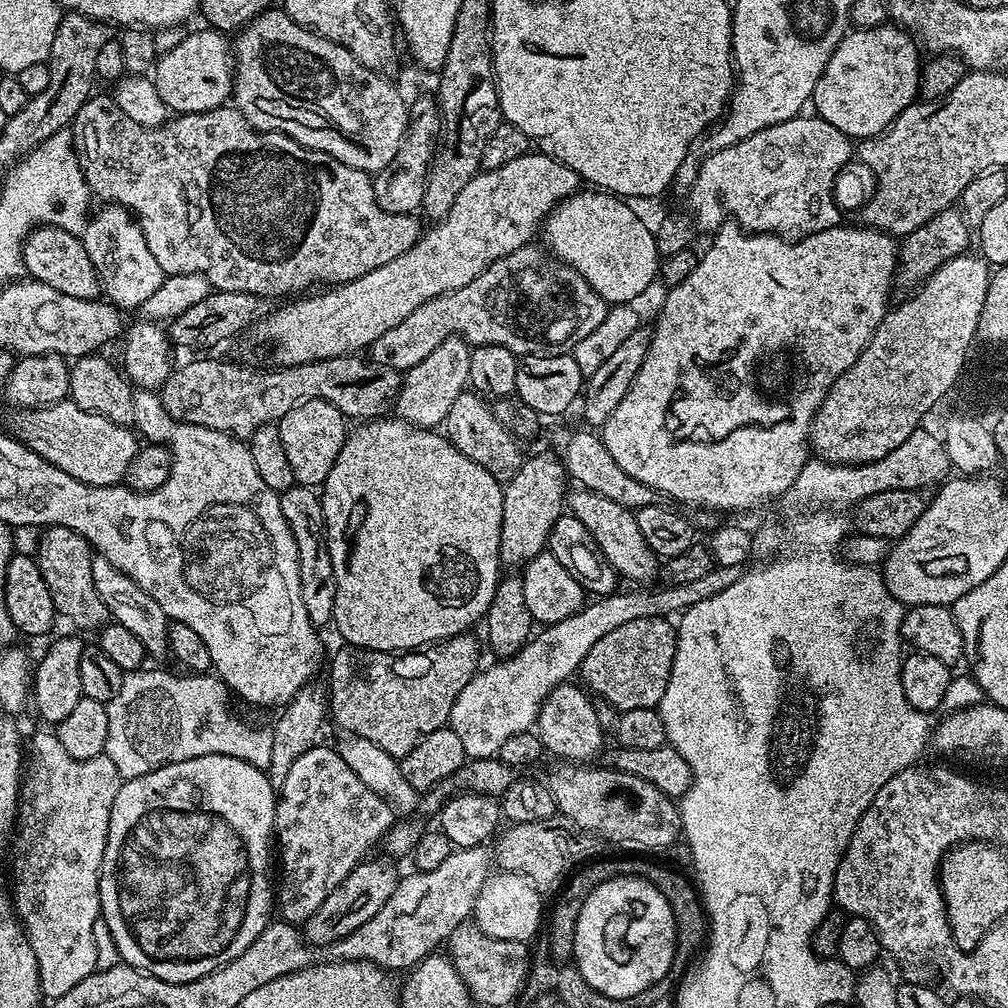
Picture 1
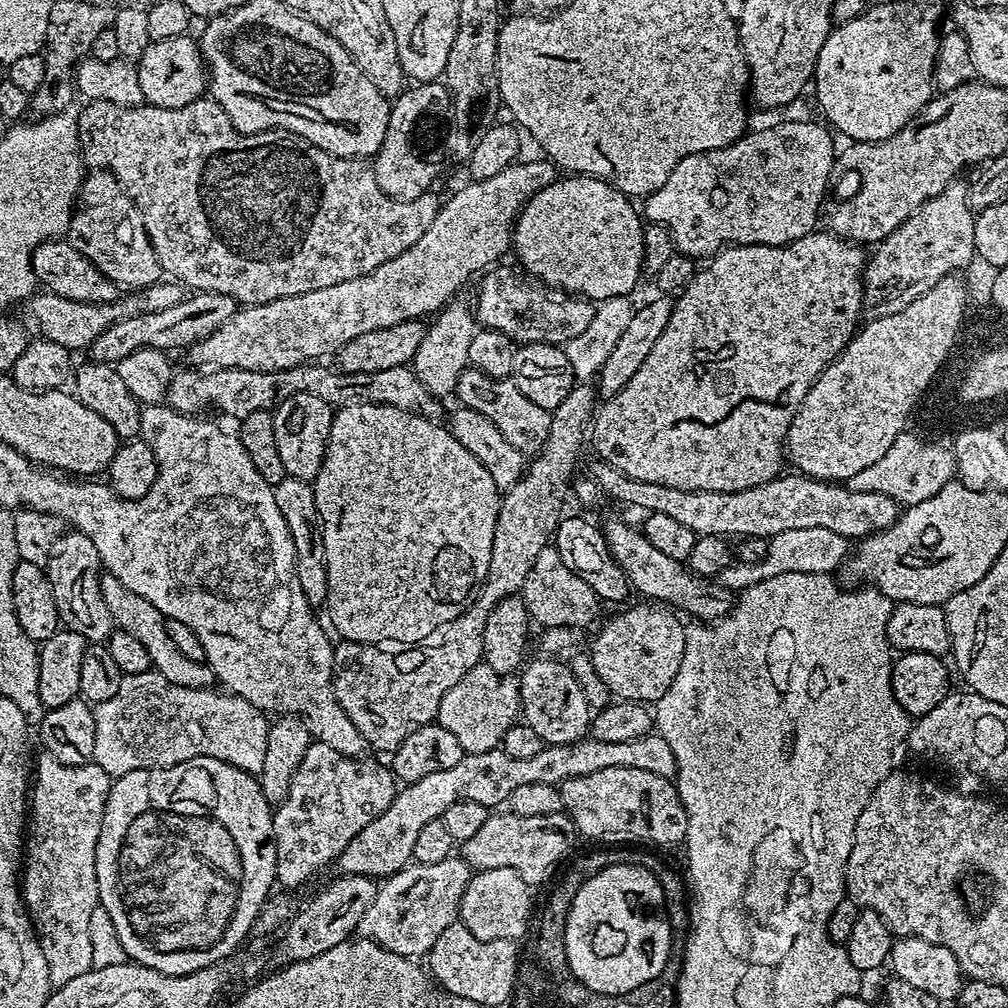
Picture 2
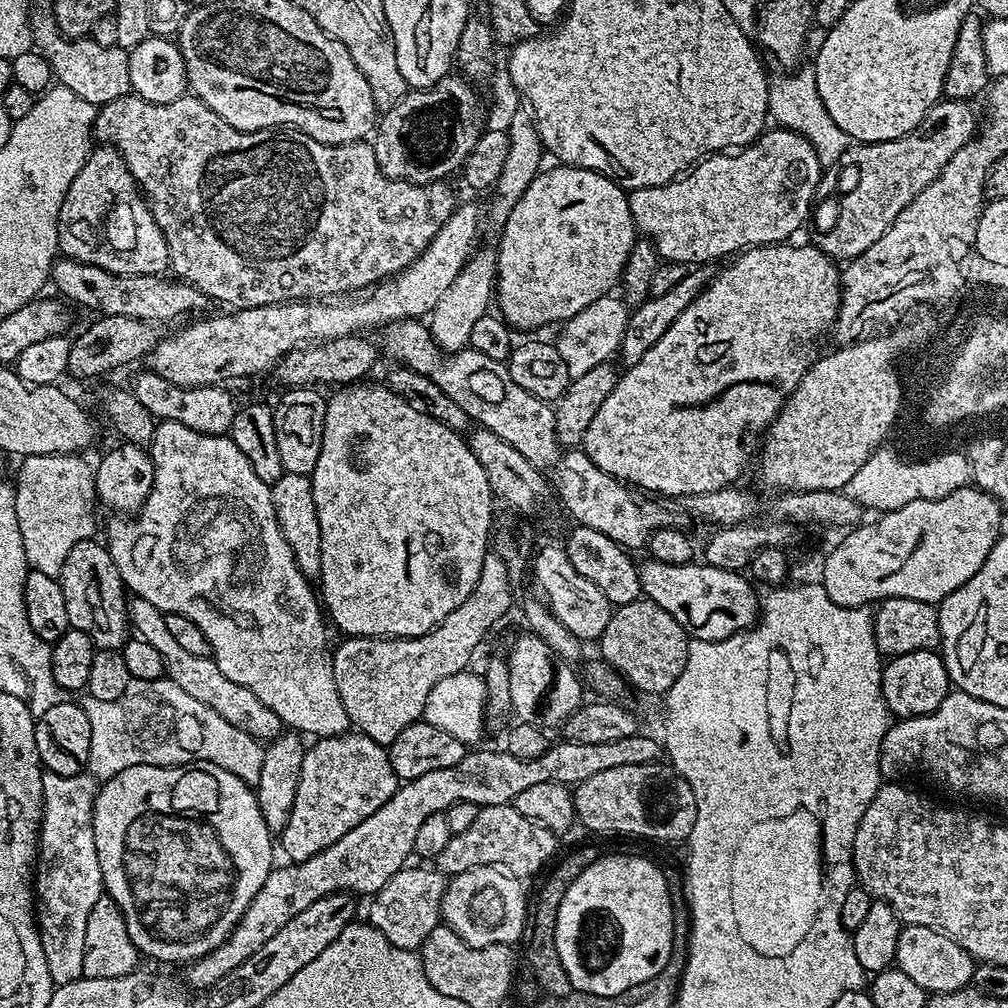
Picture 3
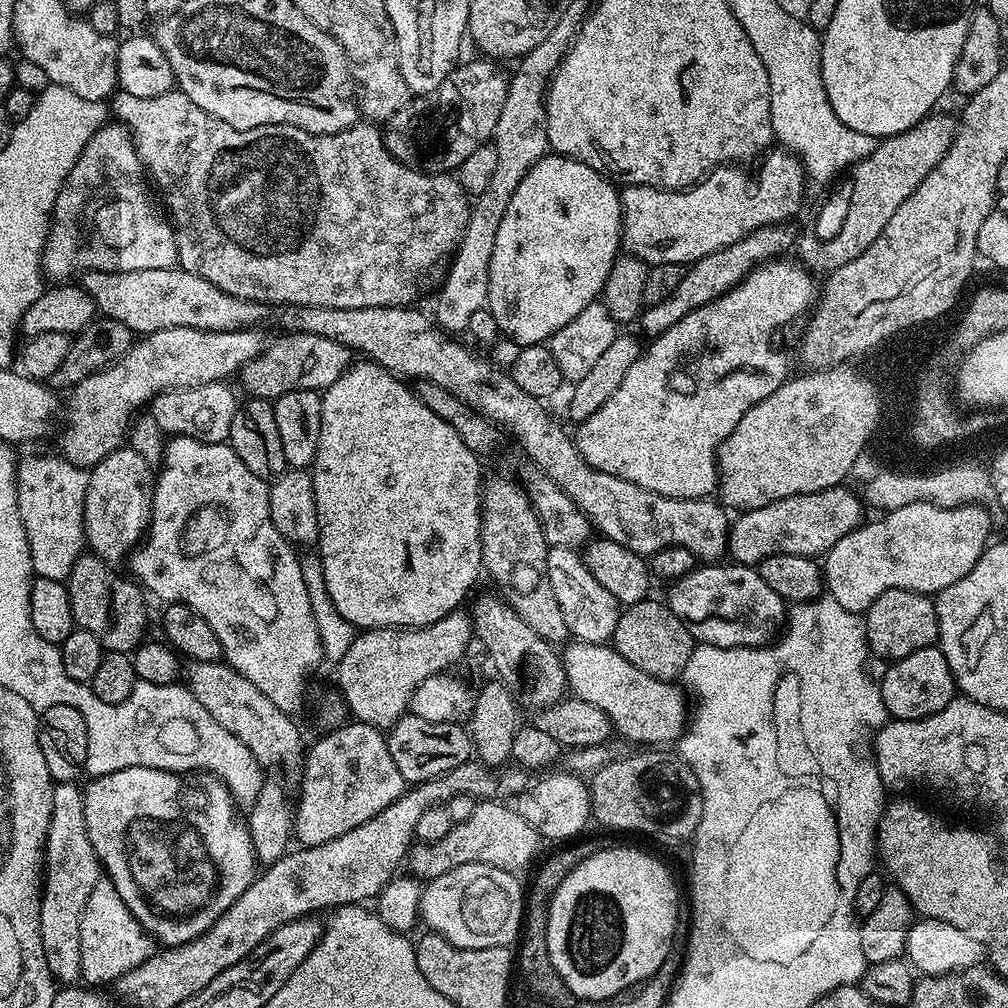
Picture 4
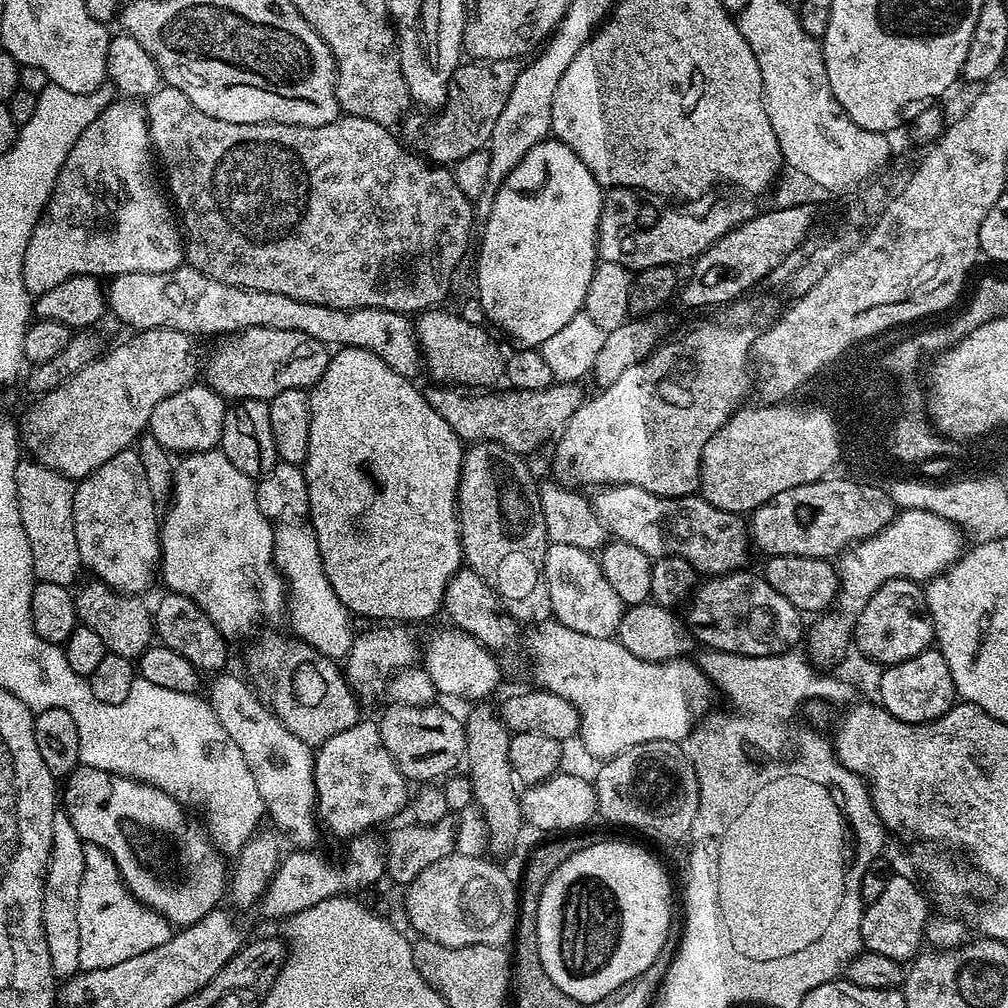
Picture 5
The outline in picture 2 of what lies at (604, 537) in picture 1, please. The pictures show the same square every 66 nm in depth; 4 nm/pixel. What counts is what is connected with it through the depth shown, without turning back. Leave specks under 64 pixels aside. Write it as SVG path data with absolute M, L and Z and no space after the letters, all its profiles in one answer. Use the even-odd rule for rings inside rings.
M608 520L602 524L602 531L615 562L620 565L631 584L631 591L641 592L645 601L659 602L681 613L689 612L696 616L692 618L700 622L715 622L732 611L734 596L731 591L720 587L711 579L694 576L681 561L662 554L662 550L655 546L650 546L639 527L631 528L624 520Z

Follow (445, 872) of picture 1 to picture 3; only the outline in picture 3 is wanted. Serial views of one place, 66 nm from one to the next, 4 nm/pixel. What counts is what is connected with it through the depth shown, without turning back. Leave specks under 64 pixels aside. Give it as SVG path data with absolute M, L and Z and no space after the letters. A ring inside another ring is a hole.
M405 866L400 869L381 892L371 897L372 905L368 908L367 923L373 924L394 946L418 950L430 930L442 923L440 903L444 897L446 877L443 872L437 872L435 867L420 866L412 868Z

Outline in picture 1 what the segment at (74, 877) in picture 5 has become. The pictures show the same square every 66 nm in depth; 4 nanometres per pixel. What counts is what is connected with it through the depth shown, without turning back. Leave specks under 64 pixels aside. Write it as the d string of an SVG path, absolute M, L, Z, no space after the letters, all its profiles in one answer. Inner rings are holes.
M55 731L36 732L32 736L32 749L26 752L26 767L22 772L22 783L20 786L20 803L18 805L18 823L14 828L14 855L12 860L12 876L16 881L10 884L10 895L14 901L16 915L24 926L24 933L34 950L34 956L38 958L40 970L40 990L49 1001L54 1001L69 990L74 990L82 978L86 978L91 972L97 971L96 947L94 946L94 922L101 919L100 914L100 867L108 841L110 830L110 810L114 806L114 798L118 798L118 790L122 783L122 777L118 774L118 766L110 762L108 756L95 756L89 760L70 758L66 750L62 750L62 744L58 742Z

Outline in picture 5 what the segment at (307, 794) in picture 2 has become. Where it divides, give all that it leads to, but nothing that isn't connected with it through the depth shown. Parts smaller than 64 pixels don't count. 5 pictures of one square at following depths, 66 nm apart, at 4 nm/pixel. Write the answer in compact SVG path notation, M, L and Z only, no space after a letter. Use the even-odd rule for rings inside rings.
M361 719L359 724L350 726L350 730L342 730L342 734L334 734L325 744L319 745L314 752L314 786L316 787L316 810L318 820L336 836L351 838L372 830L375 824L384 824L392 820L400 811L405 811L410 800L410 784L398 770L394 758L390 758L390 750L380 737L380 726L375 719Z

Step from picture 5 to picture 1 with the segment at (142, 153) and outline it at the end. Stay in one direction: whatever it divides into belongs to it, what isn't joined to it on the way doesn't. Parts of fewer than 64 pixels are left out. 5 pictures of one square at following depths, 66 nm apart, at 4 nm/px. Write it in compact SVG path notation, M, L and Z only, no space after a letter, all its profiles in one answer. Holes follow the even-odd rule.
M104 206L101 212L93 211L84 228L82 239L90 262L100 276L103 295L121 310L139 309L162 286L165 273L158 266L158 258L150 254L150 246L131 212L119 206Z

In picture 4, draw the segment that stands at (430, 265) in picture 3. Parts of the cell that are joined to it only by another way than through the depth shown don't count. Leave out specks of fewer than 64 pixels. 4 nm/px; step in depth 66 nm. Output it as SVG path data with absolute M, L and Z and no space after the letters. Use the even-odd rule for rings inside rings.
M174 326L141 335L122 359L74 385L73 396L68 400L72 407L72 429L64 436L62 456L80 468L91 470L102 458L122 447L143 404L151 405L155 396L169 390L227 381L227 376L235 372L237 375L265 347L266 339L255 327L207 332Z

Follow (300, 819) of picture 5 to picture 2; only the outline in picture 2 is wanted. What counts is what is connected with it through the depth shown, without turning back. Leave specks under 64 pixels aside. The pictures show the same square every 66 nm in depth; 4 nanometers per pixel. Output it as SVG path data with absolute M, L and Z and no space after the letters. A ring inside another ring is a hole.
M107 574L101 575L100 585L102 596L106 598L106 604L110 606L113 621L118 625L119 631L126 634L134 634L142 646L146 646L146 654L150 654L152 668L166 678L166 682L174 682L174 686L186 686L187 688L210 688L217 683L216 675L212 673L212 667L194 658L186 658L182 650L178 650L174 638L170 638L166 617L160 613L158 606L146 602L146 598L134 594L134 590L126 590L118 578Z

